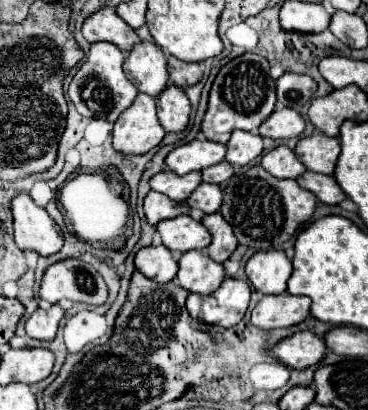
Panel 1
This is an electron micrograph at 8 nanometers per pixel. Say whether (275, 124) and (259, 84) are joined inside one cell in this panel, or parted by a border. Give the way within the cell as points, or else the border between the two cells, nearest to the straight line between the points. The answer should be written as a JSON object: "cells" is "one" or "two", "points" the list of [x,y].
{"cells":"two","points":[[257,132],[258,129],[261,127],[261,124],[263,124],[263,122],[267,120],[267,118],[269,118],[269,116],[278,107]]}

